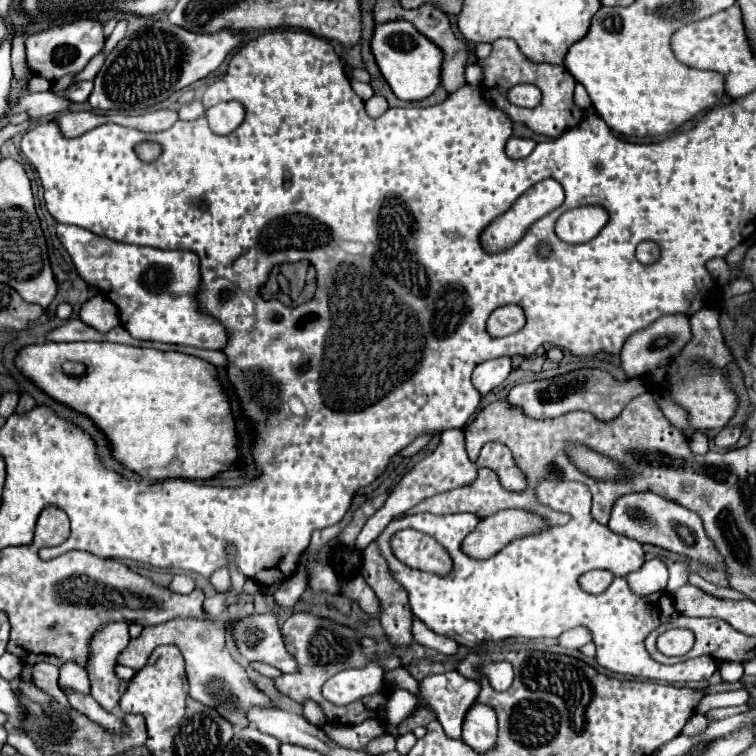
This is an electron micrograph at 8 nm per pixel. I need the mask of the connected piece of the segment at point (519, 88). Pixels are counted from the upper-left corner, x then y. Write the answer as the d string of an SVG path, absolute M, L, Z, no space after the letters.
M516 84L506 92L506 100L522 108L536 108L540 104L540 98L540 90L532 84Z

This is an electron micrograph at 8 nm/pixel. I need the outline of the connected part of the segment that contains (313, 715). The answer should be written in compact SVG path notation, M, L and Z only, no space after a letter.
M308 702L308 704L304 706L304 716L306 716L306 720L310 720L314 726L322 726L322 724L326 722L322 708L316 706L316 704L312 704L312 702Z

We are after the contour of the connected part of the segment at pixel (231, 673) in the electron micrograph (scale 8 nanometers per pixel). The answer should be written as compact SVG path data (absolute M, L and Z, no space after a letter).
M176 618L164 624L146 626L138 638L132 638L130 644L122 650L118 656L118 664L140 670L152 650L162 644L176 644L184 656L186 662L186 676L190 682L190 696L194 700L200 700L202 704L208 704L216 708L226 720L230 720L234 726L248 726L248 720L244 720L244 708L252 708L252 704L272 704L246 676L246 670L234 662L230 652L226 650L226 630L224 620L190 620L190 618Z

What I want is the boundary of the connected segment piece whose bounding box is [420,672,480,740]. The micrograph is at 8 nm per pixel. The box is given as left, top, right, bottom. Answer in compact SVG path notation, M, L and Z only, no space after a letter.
M458 672L428 676L420 682L420 686L424 702L428 702L436 712L436 718L442 724L446 736L460 740L464 716L474 704L480 686Z

